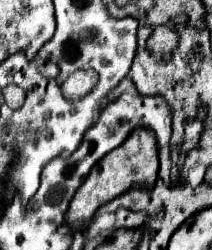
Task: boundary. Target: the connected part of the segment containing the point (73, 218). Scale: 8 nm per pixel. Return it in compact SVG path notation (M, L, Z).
M136 129L120 147L112 149L92 167L90 175L86 177L86 181L80 185L74 199L70 201L70 207L66 213L66 225L72 231L86 229L94 213L104 203L124 195L130 189L152 189L156 183L156 177L158 177L158 149L156 149L154 135L144 129Z

